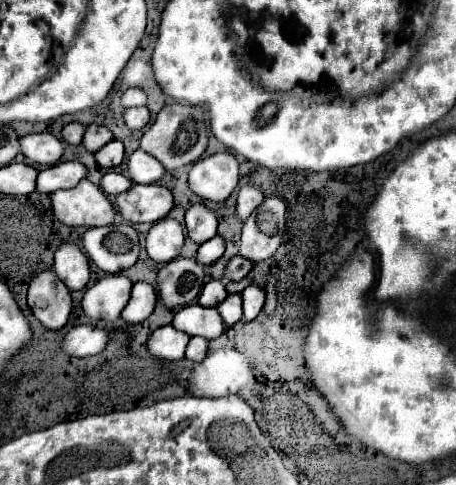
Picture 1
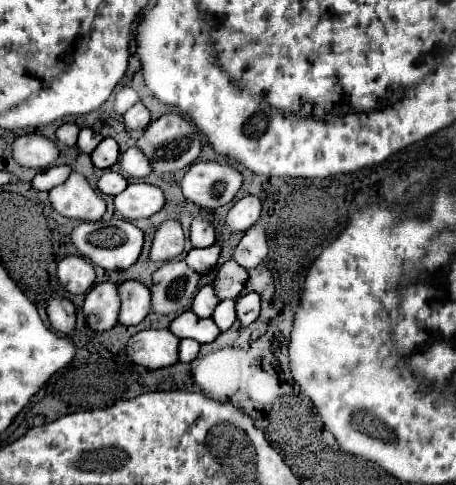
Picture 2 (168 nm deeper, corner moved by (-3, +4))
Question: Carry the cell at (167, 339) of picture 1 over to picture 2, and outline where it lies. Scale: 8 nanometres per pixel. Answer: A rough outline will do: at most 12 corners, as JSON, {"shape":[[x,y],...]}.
{"shape":[[170,329],[136,333],[128,357],[148,369],[178,363],[180,339]]}

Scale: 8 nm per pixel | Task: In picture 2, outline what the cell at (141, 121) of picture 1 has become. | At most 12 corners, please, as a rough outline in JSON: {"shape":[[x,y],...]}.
{"shape":[[136,103],[124,113],[128,129],[146,129],[150,111]]}

